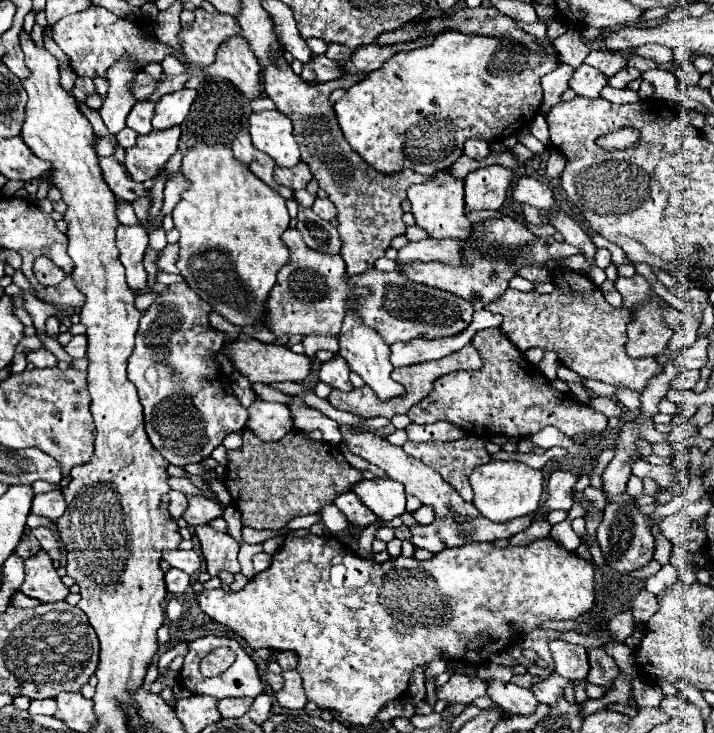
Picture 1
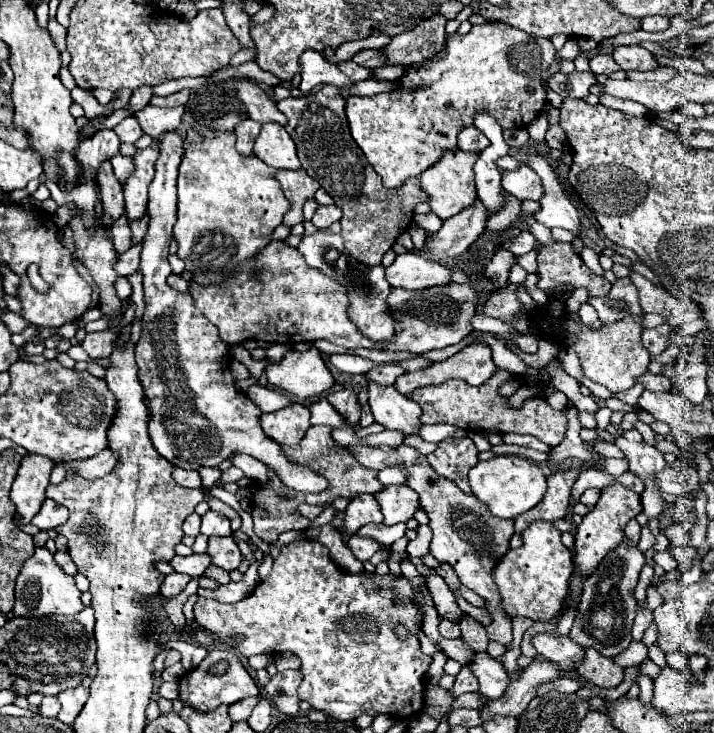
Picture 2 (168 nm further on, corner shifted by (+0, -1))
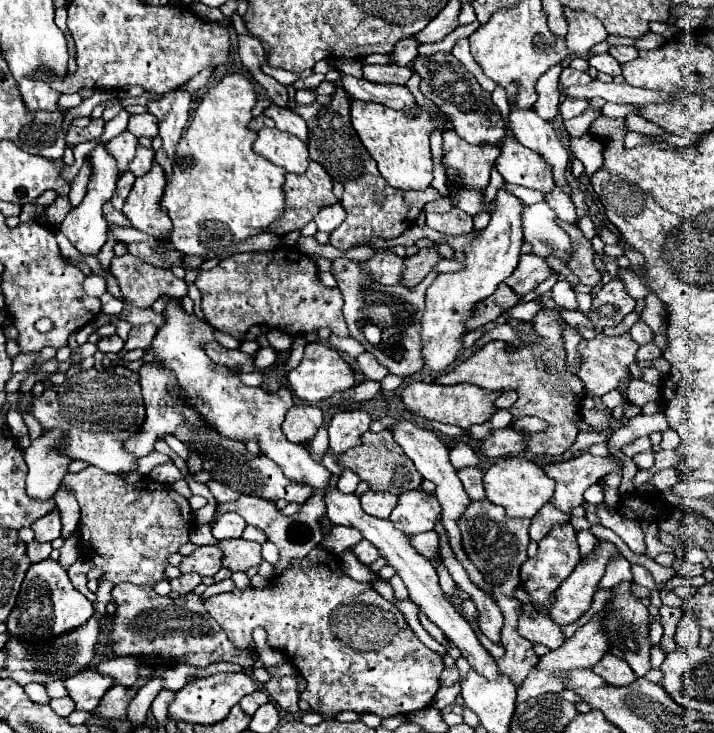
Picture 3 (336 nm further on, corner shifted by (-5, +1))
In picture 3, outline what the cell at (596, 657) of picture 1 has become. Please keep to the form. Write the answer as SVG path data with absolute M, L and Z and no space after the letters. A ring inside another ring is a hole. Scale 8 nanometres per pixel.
M607 653L607 655L593 667L593 671L595 671L599 677L603 677L609 685L617 685L617 687L627 685L627 683L633 683L633 681L637 679L637 677L633 675L631 667L627 665L627 661L619 659L619 657L611 655L611 653Z

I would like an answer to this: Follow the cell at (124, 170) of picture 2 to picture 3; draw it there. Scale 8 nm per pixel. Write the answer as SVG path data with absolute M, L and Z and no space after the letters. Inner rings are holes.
M137 145L137 155L135 155L135 159L131 161L129 169L131 169L133 175L141 177L141 175L145 175L145 173L151 169L153 161L155 161L155 149L151 149L151 147L143 147L143 145Z

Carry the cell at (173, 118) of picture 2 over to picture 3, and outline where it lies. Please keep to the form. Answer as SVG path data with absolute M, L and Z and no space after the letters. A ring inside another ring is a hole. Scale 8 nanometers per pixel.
M149 113L143 115L131 115L127 129L135 137L157 137L157 119Z

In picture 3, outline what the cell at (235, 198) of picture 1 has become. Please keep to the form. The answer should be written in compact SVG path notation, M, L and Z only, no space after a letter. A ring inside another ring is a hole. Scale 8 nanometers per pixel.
M225 73L195 109L193 121L175 147L173 173L161 197L161 209L173 221L171 243L185 255L225 259L239 241L263 233L285 209L285 171L253 151L257 133L249 129L257 93L251 77Z

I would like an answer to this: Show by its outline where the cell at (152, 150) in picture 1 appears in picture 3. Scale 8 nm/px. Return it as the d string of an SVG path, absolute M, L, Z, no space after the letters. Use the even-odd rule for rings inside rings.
M153 163L153 169L149 173L137 177L123 205L123 213L127 215L131 227L157 239L169 241L173 225L169 215L159 209L163 187L165 187L163 169L157 163Z

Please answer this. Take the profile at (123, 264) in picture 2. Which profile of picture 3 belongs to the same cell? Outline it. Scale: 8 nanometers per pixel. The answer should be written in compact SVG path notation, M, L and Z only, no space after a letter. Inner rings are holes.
M129 253L123 257L113 257L111 271L127 299L125 311L129 307L147 309L163 295L175 299L183 299L187 295L187 283L183 279L171 277L169 269L151 267Z

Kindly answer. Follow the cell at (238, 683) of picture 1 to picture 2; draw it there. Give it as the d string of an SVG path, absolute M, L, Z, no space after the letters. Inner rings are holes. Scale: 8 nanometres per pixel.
M212 649L212 651L204 657L204 661L202 661L194 671L186 673L186 675L180 679L180 699L184 701L184 705L192 705L192 707L198 709L198 711L212 711L212 709L216 709L216 707L222 705L222 703L232 705L232 703L236 703L236 701L240 701L240 699L244 699L244 697L256 697L256 695L260 695L258 685L256 685L254 679L248 675L248 671L244 669L244 665L240 663L238 655L236 655L232 649ZM222 659L226 659L226 661L230 663L228 673L226 673L226 675L220 675L220 677L210 675L210 673L208 673L208 667L210 667L214 661L222 661Z

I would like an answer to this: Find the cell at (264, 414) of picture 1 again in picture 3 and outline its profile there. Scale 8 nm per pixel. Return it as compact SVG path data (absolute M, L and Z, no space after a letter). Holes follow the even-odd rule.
M293 405L283 421L283 433L291 443L305 445L323 425L323 413L315 405Z

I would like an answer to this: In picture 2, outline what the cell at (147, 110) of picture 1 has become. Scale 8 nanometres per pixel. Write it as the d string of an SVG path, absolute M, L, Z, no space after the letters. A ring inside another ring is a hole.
M132 115L132 117L126 117L124 121L120 121L116 127L114 127L114 131L118 133L118 137L122 139L122 143L134 143L134 141L138 141L144 133L142 133L142 129L140 129L140 125L138 125L138 119Z

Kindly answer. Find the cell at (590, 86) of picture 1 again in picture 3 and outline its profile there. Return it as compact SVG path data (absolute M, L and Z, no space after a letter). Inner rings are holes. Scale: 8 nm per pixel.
M565 67L563 73L561 73L561 85L563 87L569 87L569 85L587 85L587 83L591 83L589 73L575 71L571 67Z

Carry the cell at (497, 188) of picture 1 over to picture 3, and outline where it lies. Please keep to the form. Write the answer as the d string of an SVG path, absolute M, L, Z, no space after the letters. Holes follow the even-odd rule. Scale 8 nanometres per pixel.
M437 243L429 249L419 249L417 255L405 257L405 267L403 267L403 285L405 287L415 287L419 285L427 273L433 271L441 257L437 255Z

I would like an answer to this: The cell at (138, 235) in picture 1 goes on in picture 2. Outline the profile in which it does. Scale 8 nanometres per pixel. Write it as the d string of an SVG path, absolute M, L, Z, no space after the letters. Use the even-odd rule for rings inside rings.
M122 215L120 219L116 219L116 221L112 223L110 235L112 235L112 241L114 241L116 253L124 253L126 249L132 247L132 233L130 233L128 217L126 217L126 215Z

